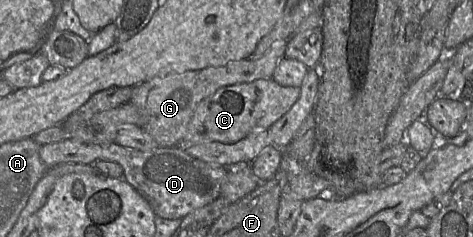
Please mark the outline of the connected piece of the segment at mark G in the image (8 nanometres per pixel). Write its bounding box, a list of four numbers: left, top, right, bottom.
[129,40,287,147]

